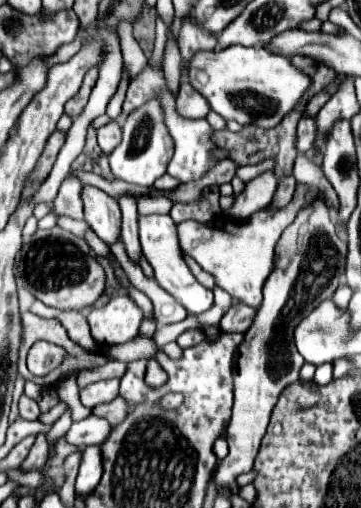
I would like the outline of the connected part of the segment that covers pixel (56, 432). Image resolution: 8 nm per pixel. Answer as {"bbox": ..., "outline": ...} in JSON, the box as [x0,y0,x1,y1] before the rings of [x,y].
{"bbox":[47,408,71,442],"outline":[[[67,408],[65,412],[63,412],[63,416],[51,426],[51,430],[49,430],[49,434],[47,434],[47,440],[49,442],[53,442],[53,440],[57,440],[57,438],[61,438],[63,436],[63,432],[67,432],[67,428],[71,426],[71,408]]]}

